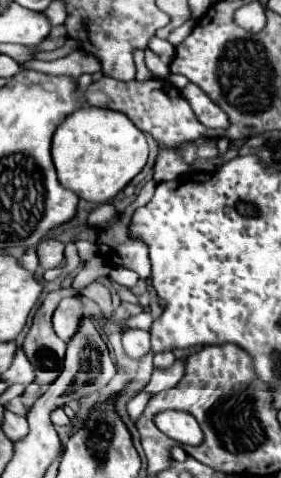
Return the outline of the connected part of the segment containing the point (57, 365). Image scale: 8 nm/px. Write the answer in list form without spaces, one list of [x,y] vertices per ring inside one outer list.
[[[60,288],[48,292],[42,306],[34,314],[30,332],[26,334],[24,340],[24,352],[30,364],[34,366],[38,384],[52,384],[62,370],[66,342],[62,342],[62,338],[58,338],[58,334],[54,332],[52,314],[64,296],[74,296],[74,294],[76,292],[72,288]]]

